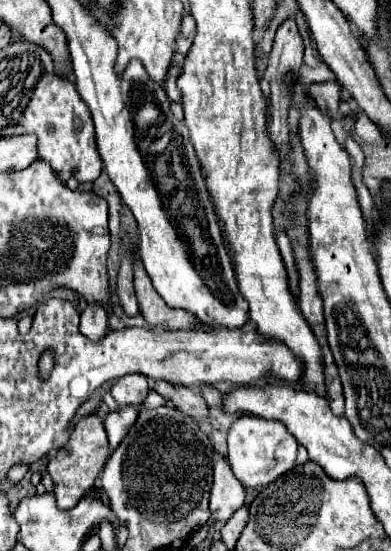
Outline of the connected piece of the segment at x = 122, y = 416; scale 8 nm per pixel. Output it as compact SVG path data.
M124 406L116 412L112 412L112 410L106 412L104 426L106 426L106 432L108 432L110 448L116 448L122 442L122 438L132 428L136 418L138 418L138 408L136 406Z

